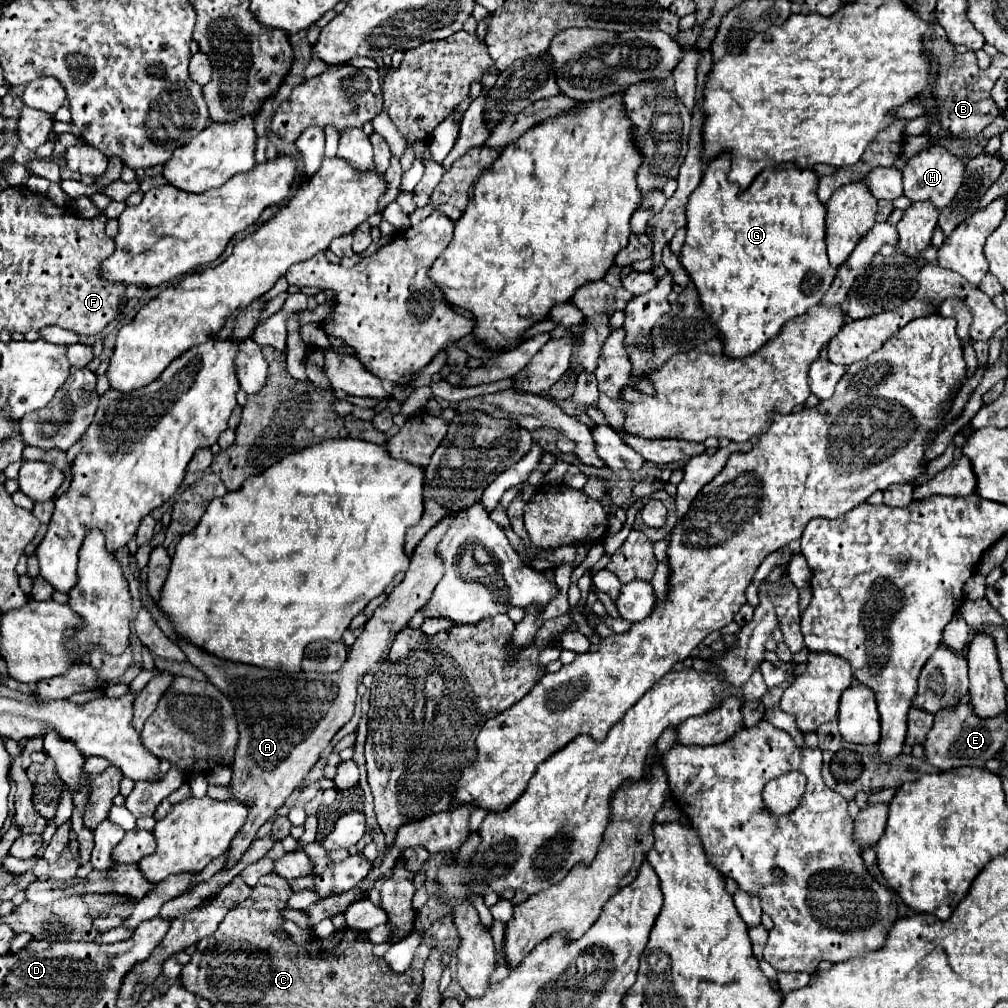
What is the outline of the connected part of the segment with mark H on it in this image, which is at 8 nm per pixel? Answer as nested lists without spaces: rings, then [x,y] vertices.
[[[932,141],[928,149],[922,149],[918,155],[906,159],[906,165],[902,167],[904,195],[910,201],[932,201],[940,209],[954,199],[956,191],[962,185],[962,179],[964,179],[964,163],[956,155],[940,147],[936,141]]]

